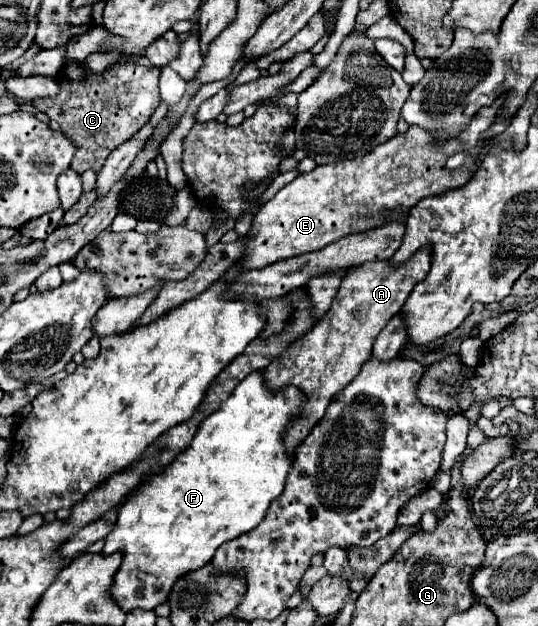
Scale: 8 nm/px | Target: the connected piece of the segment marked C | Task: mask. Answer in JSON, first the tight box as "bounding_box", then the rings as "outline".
{"bounding_box":[31,61,161,173],"outline":[[[67,61],[57,73],[59,93],[55,97],[33,99],[31,103],[57,121],[63,135],[77,143],[71,167],[77,173],[87,169],[99,171],[105,157],[123,141],[131,139],[159,107],[159,75],[161,67],[143,67],[139,63],[113,63],[103,73],[87,73],[81,63]]]}

